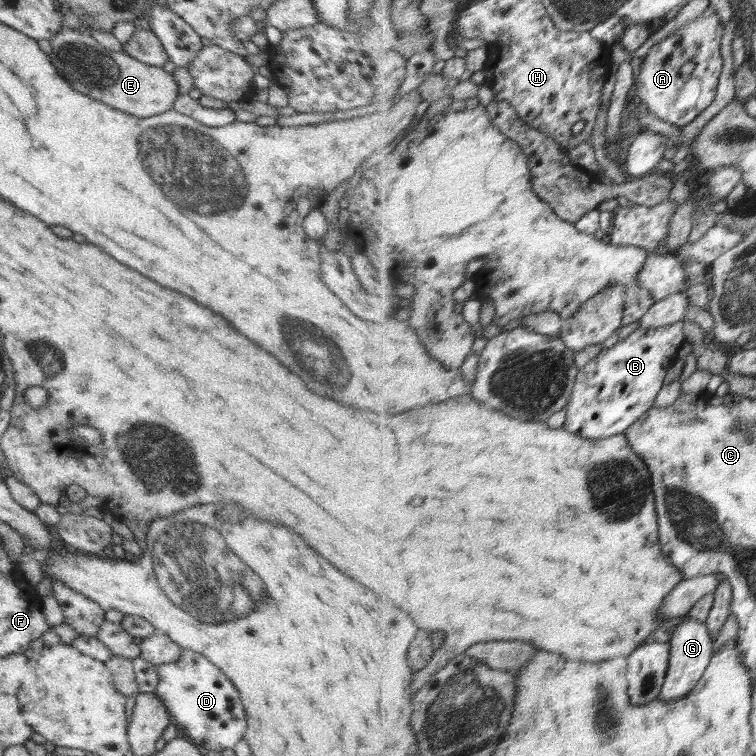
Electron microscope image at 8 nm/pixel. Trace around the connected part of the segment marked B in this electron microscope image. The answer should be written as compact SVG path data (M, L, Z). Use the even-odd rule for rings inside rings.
M683 320L660 328L639 327L629 337L604 349L590 364L581 368L575 393L566 408L565 429L591 439L625 433L655 408L656 398L666 386L668 372L686 342Z

